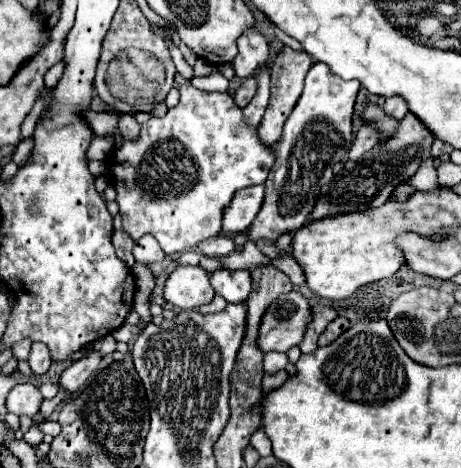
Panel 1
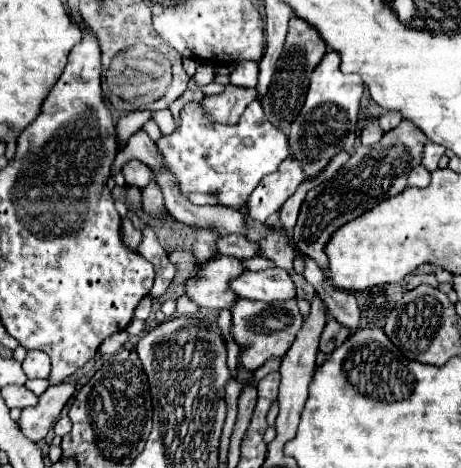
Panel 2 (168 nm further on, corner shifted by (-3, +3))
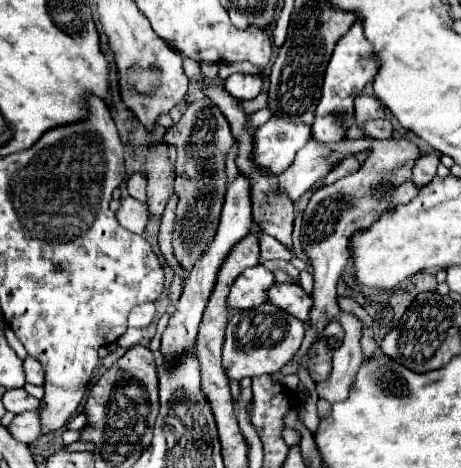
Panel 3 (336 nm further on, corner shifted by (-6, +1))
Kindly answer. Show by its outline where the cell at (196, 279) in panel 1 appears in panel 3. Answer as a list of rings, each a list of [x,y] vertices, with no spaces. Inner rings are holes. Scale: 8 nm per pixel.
[[[264,265],[250,267],[232,283],[228,303],[232,309],[250,309],[268,303],[266,291],[274,283],[276,283],[274,275]]]

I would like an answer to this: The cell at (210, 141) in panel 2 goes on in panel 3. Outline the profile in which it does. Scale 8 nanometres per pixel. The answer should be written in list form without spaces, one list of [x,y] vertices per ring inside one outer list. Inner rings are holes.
[[[272,117],[266,125],[256,129],[254,161],[262,173],[280,175],[286,167],[290,167],[298,149],[302,149],[310,139],[310,125]]]

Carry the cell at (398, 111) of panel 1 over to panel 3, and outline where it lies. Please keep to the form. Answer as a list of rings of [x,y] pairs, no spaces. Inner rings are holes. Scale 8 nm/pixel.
[[[374,119],[374,121],[366,123],[366,127],[362,127],[362,131],[370,137],[376,137],[376,139],[390,139],[392,137],[392,125],[388,119]]]

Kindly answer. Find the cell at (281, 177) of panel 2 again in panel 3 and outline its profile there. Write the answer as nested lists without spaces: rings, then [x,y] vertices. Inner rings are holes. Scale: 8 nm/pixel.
[[[346,139],[336,145],[310,141],[306,147],[298,151],[294,163],[282,175],[278,175],[280,191],[288,193],[292,201],[298,201],[318,179],[326,177],[342,159],[368,151],[370,151],[368,139],[356,141]]]

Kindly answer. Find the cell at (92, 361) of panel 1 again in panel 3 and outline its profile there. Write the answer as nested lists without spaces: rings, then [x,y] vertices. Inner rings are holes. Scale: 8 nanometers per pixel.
[[[26,411],[26,413],[20,413],[12,419],[10,427],[8,427],[10,435],[14,439],[18,439],[20,443],[26,443],[26,445],[32,445],[40,435],[40,417],[38,417],[38,411]]]

